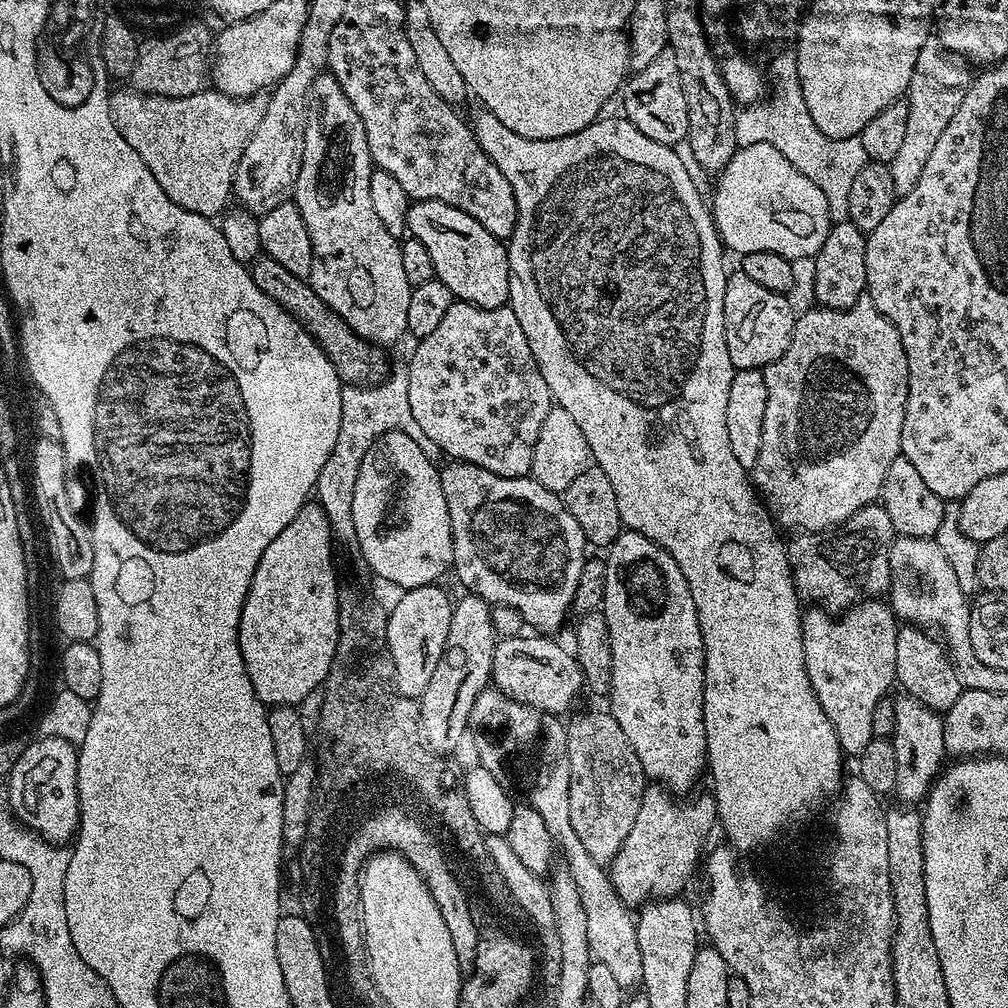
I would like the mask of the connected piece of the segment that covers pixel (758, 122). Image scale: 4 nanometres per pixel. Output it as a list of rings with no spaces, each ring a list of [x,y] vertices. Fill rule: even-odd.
[[[795,51],[775,53],[771,57],[772,76],[770,72],[770,95],[759,104],[741,107],[736,113],[736,143],[739,147],[754,146],[758,142],[766,142],[766,146],[774,146],[778,154],[790,158],[792,165],[822,194],[826,194],[828,216],[833,222],[848,219],[850,210],[850,189],[862,166],[869,164],[866,149],[863,148],[859,136],[850,138],[830,138],[814,126],[812,112],[806,110],[806,98],[802,98],[802,85],[798,82],[798,62]]]

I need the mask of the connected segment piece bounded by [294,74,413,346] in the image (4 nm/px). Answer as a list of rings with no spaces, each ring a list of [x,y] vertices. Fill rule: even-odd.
[[[330,74],[317,76],[312,81],[308,125],[304,131],[302,166],[298,170],[298,182],[296,183],[294,193],[294,202],[302,214],[302,222],[306,222],[306,230],[310,234],[310,242],[312,243],[314,267],[310,277],[310,283],[314,294],[318,294],[318,298],[322,298],[324,305],[334,314],[341,316],[352,328],[352,331],[359,334],[361,340],[367,340],[369,344],[377,346],[389,346],[388,344],[394,343],[400,335],[403,337],[407,333],[406,309],[410,306],[410,294],[412,293],[413,287],[410,282],[406,282],[406,273],[404,267],[402,267],[401,241],[397,237],[391,236],[386,231],[386,226],[382,226],[382,221],[378,219],[378,214],[374,214],[374,205],[372,205],[370,199],[370,174],[372,173],[373,167],[372,155],[366,142],[366,126],[362,126],[362,118],[358,118],[358,112],[354,110],[350,98],[346,98],[346,94],[342,94],[342,86],[338,86],[338,82]]]

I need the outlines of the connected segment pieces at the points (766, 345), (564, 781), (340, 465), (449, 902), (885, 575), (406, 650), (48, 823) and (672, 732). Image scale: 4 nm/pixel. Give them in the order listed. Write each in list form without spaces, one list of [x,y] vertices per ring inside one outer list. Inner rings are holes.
[[[742,271],[733,272],[734,274],[728,276],[724,291],[726,350],[730,350],[733,369],[763,370],[778,358],[782,358],[782,354],[786,354],[786,346],[790,346],[790,338],[794,334],[797,313],[792,312],[792,304],[787,295],[766,290],[766,286],[753,282]]]
[[[552,748],[548,772],[544,772],[544,780],[540,780],[540,792],[536,792],[536,802],[532,807],[542,814],[559,851],[560,848],[564,851],[564,860],[568,863],[565,864],[566,870],[578,886],[582,906],[586,906],[586,938],[593,957],[599,963],[610,966],[616,981],[624,989],[632,990],[635,984],[637,987],[643,981],[642,950],[638,946],[634,914],[629,905],[618,898],[605,865],[590,858],[590,850],[582,846],[582,838],[578,838],[578,834],[574,834],[574,826],[570,826],[570,760],[564,760],[564,752],[560,752],[560,748]]]
[[[400,360],[379,382],[367,385],[343,385],[341,394],[342,416],[339,420],[338,440],[334,442],[330,456],[318,474],[314,492],[331,523],[333,537],[338,540],[342,538],[343,542],[350,546],[355,543],[356,537],[352,506],[354,483],[357,481],[357,472],[362,466],[362,459],[373,442],[384,433],[398,431],[409,435],[421,447],[422,454],[432,463],[439,463],[444,455],[441,448],[423,432],[422,426],[415,421],[414,414],[411,413],[410,374],[407,361]]]
[[[390,812],[390,814],[384,814],[376,820],[366,822],[361,830],[357,831],[350,846],[347,846],[346,851],[341,855],[341,859],[346,861],[346,874],[354,874],[356,868],[363,870],[370,856],[385,850],[403,855],[423,878],[424,884],[430,890],[431,898],[434,899],[435,905],[441,911],[446,930],[450,932],[450,942],[453,943],[454,954],[458,955],[460,969],[464,972],[469,971],[473,958],[476,956],[477,942],[482,935],[472,914],[470,896],[465,887],[455,880],[453,875],[448,874],[446,864],[438,852],[439,849],[412,820],[408,820],[406,816],[402,816],[398,812]]]
[[[877,502],[874,504],[867,504],[862,510],[858,510],[854,514],[850,514],[850,518],[846,518],[834,528],[827,528],[824,532],[806,532],[801,531],[792,541],[787,541],[786,547],[788,549],[788,565],[792,567],[792,581],[796,583],[796,590],[800,593],[805,601],[811,602],[813,605],[819,606],[829,613],[840,614],[852,607],[853,604],[865,598],[880,598],[889,591],[891,586],[891,568],[890,568],[890,550],[893,540],[897,538],[894,526],[890,522],[890,514],[886,514],[883,503]]]
[[[427,584],[417,588],[409,588],[403,593],[404,596],[396,605],[391,605],[386,626],[386,642],[388,643],[388,656],[392,660],[392,679],[396,689],[403,696],[418,698],[430,686],[430,677],[433,676],[438,666],[438,658],[442,658],[446,646],[446,634],[450,634],[450,618],[452,617],[453,597],[446,593],[436,584]]]
[[[40,736],[29,743],[25,753],[18,758],[11,776],[6,780],[12,813],[20,823],[36,832],[43,840],[61,846],[67,845],[75,837],[80,827],[80,795],[78,794],[77,745],[60,736]]]
[[[627,530],[621,531],[618,539],[610,545],[606,552],[606,594],[604,595],[602,611],[606,618],[606,626],[610,626],[610,642],[612,643],[612,649],[614,650],[612,681],[610,682],[610,690],[606,697],[606,703],[609,704],[607,704],[607,707],[610,709],[612,717],[618,722],[618,726],[622,726],[626,738],[630,738],[630,746],[634,746],[634,754],[638,754],[638,762],[642,762],[642,770],[644,771],[645,777],[647,777],[649,781],[667,788],[668,791],[673,794],[691,793],[693,791],[691,788],[699,782],[700,775],[705,775],[708,762],[708,751],[706,750],[706,722],[704,721],[704,639],[702,638],[702,630],[698,626],[698,610],[694,606],[694,598],[690,598],[690,586],[686,586],[686,578],[682,578],[682,570],[678,570],[678,562],[674,562],[674,558],[670,558],[670,554],[666,550],[662,550],[662,546],[658,546],[650,538],[646,538],[637,532],[630,532]]]

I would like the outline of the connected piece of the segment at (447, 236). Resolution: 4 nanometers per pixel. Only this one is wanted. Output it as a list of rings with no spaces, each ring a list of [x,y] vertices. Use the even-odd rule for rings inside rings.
[[[418,200],[408,206],[408,232],[411,239],[422,242],[434,262],[436,279],[452,291],[457,301],[466,304],[477,304],[479,308],[502,308],[508,304],[510,294],[510,266],[508,265],[508,250],[505,241],[499,236],[490,234],[482,222],[470,218],[462,210],[437,200]]]

